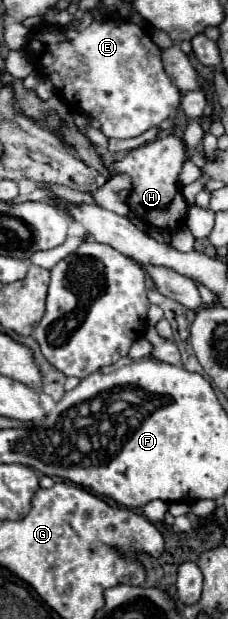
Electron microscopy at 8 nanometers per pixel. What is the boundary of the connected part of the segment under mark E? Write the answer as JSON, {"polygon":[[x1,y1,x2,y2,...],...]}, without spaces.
{"polygon":[[106,19,106,21,92,21,86,29,76,29,72,25,64,27,44,27,38,31,38,37,30,37,28,51,32,57,40,59,40,71,48,75,52,85,56,87,58,95,74,109,80,109,90,119,100,121,100,131,106,137,114,139,128,139,138,137,150,127,160,125,164,119,176,115,180,105,180,91,164,71,164,63,160,57,160,49,150,41,144,29,130,21,122,19]]}

